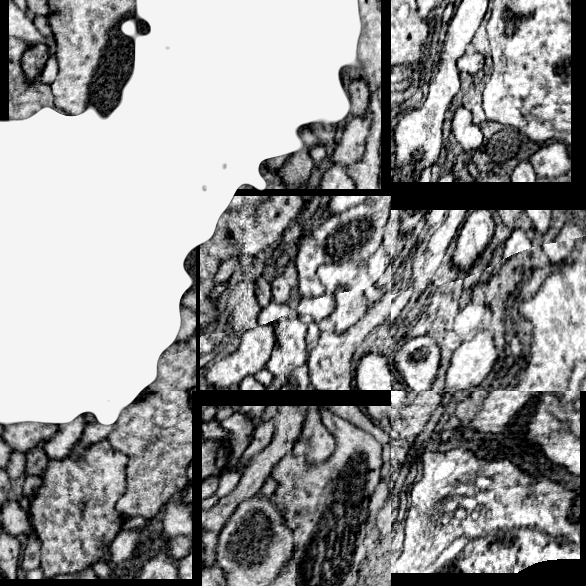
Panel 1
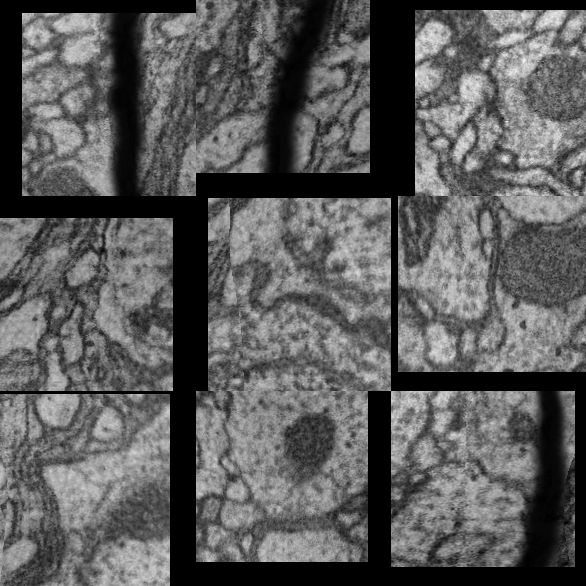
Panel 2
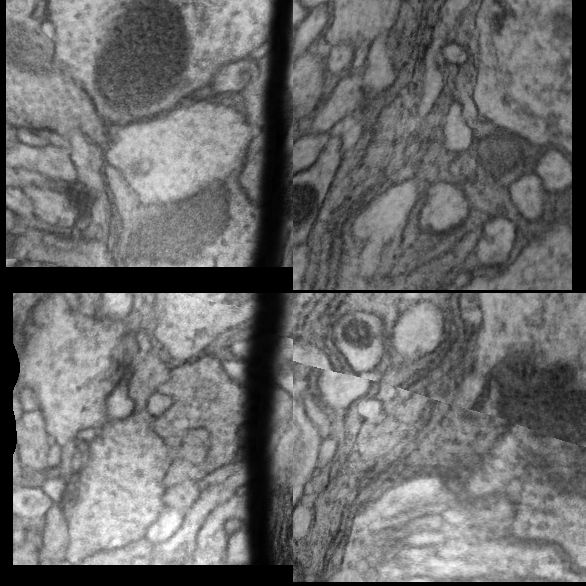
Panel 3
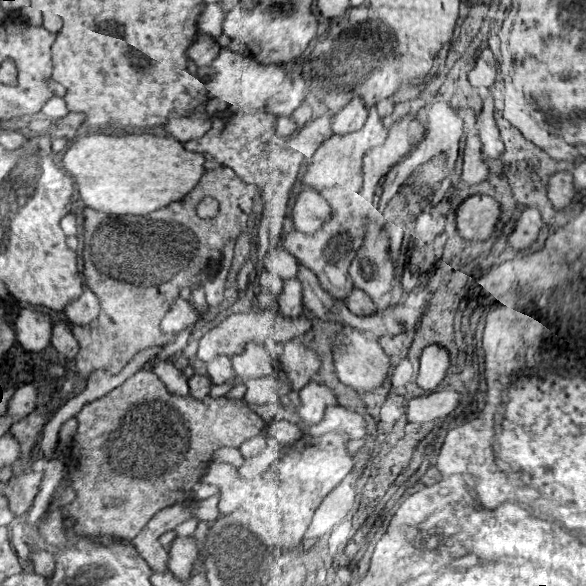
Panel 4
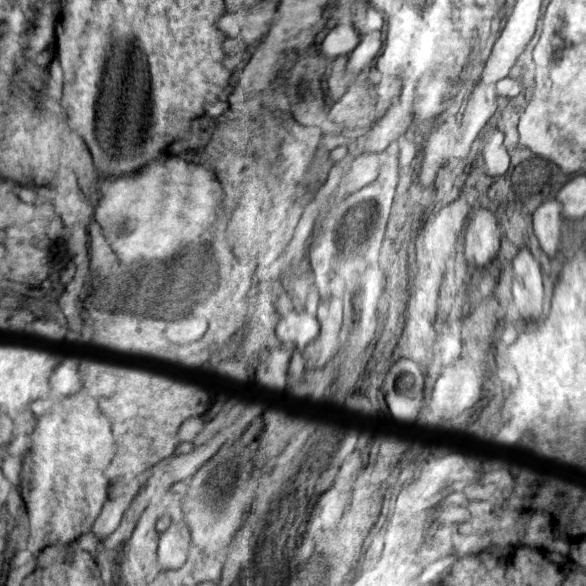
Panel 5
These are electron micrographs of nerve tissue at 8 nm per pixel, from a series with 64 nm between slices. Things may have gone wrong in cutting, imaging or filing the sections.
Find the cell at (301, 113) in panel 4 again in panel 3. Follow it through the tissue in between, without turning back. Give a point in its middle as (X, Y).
(303, 81)

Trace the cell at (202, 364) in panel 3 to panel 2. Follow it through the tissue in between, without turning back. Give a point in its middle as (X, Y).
(556, 97)

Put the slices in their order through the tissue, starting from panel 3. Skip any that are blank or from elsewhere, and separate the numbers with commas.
3, 5, 1, 2, 4

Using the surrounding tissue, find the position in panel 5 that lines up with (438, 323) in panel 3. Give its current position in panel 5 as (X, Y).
(477, 381)

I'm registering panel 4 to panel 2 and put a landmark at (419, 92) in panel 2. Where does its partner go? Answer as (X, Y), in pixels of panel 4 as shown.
(1, 463)

